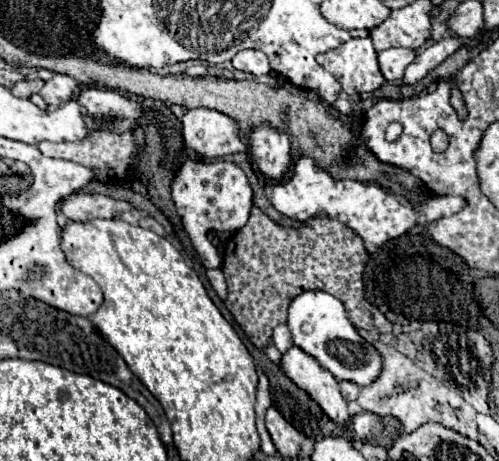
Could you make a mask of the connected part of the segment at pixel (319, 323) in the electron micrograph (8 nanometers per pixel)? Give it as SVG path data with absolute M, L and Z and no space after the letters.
M308 290L296 296L288 308L288 328L294 344L316 358L316 362L338 382L348 380L358 386L368 386L382 372L382 356L378 350L358 334L354 324L346 318L342 302L328 292Z

